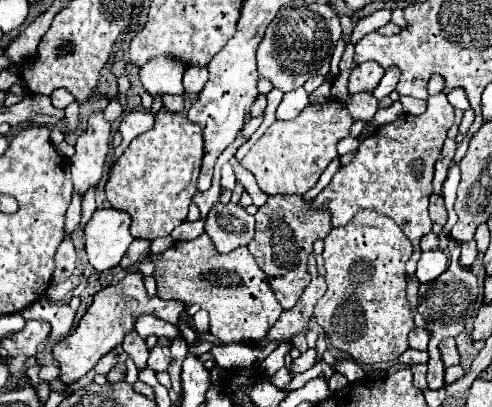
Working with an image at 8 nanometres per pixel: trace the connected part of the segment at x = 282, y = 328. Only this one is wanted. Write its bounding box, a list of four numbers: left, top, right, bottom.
[254,256,326,348]

